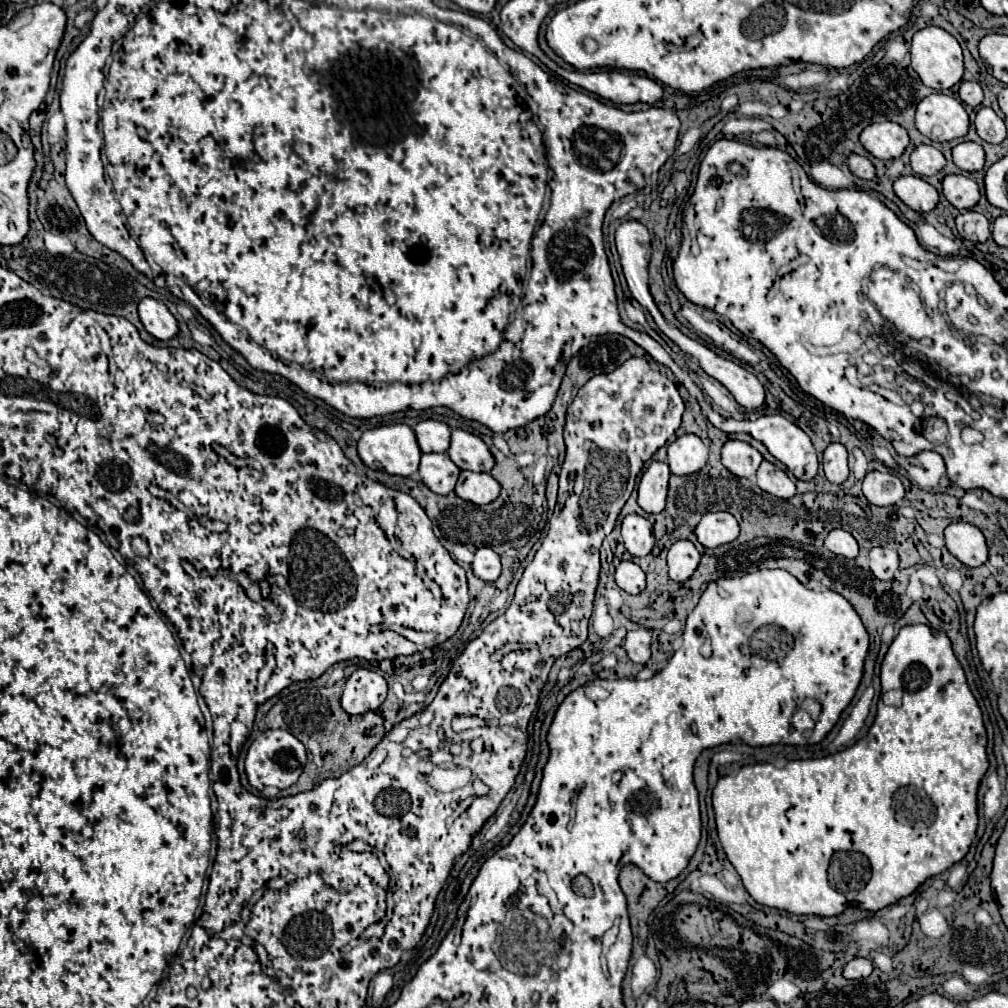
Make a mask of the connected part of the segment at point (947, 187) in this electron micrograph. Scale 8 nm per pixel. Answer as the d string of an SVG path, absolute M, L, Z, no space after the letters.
M947 174L943 180L943 194L957 210L971 210L981 198L979 186L963 174Z

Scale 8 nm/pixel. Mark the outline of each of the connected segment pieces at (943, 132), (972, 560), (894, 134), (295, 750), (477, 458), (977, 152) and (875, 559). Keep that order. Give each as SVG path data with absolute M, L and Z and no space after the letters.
M931 94L917 104L917 130L933 142L951 142L967 136L969 114L953 96Z
M957 522L945 528L947 550L965 566L975 568L987 562L987 544L985 536L973 524Z
M889 120L867 126L861 132L859 140L867 148L867 152L871 152L875 158L881 158L881 160L899 158L903 150L909 146L907 130Z
M265 730L265 732L257 734L257 738L251 742L251 746L247 750L245 772L247 772L249 784L253 788L257 788L259 792L267 786L275 786L275 788L283 790L297 782L297 778L301 776L301 772L305 768L305 762L307 762L307 750L293 734L289 734L285 730Z
M465 430L451 432L451 446L447 452L461 470L491 472L495 466L495 458L489 446L479 436Z
M961 142L953 148L953 162L965 172L979 172L985 168L985 152L975 142Z
M873 548L869 552L869 568L879 580L891 580L899 568L899 554L893 548Z

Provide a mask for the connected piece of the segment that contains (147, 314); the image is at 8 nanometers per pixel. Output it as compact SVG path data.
M143 298L139 302L139 318L145 330L157 340L171 340L179 334L179 324L169 308L153 298Z

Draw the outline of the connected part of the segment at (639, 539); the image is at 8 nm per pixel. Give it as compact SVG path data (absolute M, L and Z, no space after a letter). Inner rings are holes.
M629 514L623 518L621 534L631 556L647 556L655 546L653 524L639 514Z

